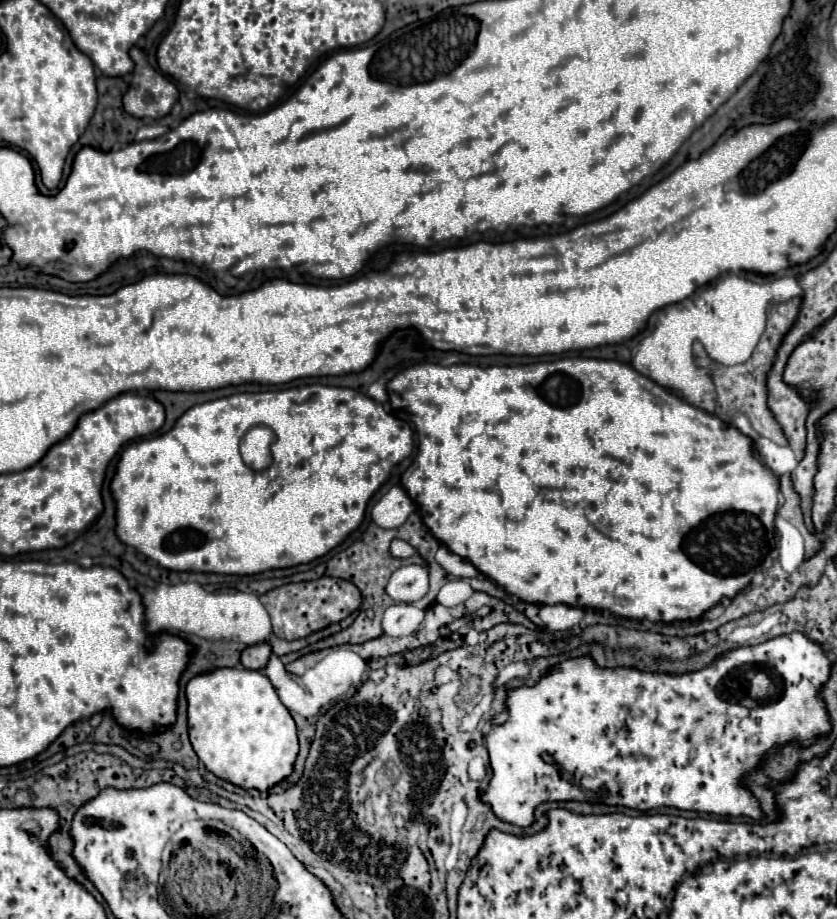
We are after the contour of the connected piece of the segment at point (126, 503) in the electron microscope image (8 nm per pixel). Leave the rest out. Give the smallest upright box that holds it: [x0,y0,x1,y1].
[109,384,413,575]

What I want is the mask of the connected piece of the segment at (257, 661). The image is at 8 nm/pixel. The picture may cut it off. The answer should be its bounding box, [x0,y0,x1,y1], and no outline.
[241,643,271,669]

